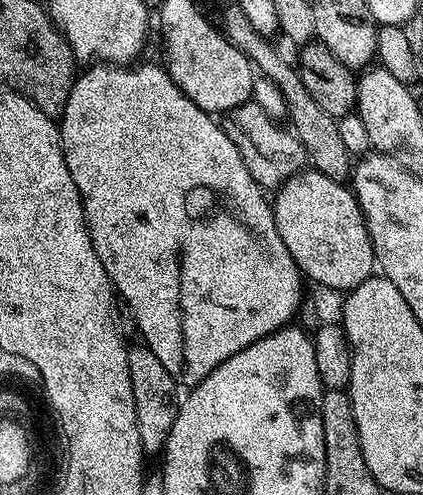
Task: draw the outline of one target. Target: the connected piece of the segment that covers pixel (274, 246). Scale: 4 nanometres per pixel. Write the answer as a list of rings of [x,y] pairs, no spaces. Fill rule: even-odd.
[[[94,62],[87,67],[90,68],[87,72],[77,73],[72,90],[68,94],[68,102],[60,113],[62,153],[64,162],[72,174],[72,182],[76,182],[82,195],[92,246],[104,270],[110,276],[110,282],[114,285],[117,295],[125,300],[126,305],[132,310],[141,339],[146,339],[143,340],[145,347],[150,348],[152,354],[156,354],[156,358],[160,358],[160,366],[164,366],[164,370],[172,374],[174,381],[182,386],[193,386],[208,378],[208,374],[212,374],[212,370],[216,370],[220,362],[232,358],[232,354],[252,346],[260,338],[270,336],[276,330],[287,327],[298,316],[298,308],[304,297],[304,277],[292,254],[288,254],[288,246],[281,244],[282,239],[276,230],[274,210],[267,193],[252,178],[252,174],[248,174],[248,166],[244,166],[240,150],[232,146],[232,138],[228,138],[221,123],[211,113],[205,112],[186,97],[161,63],[142,63],[119,66]]]

